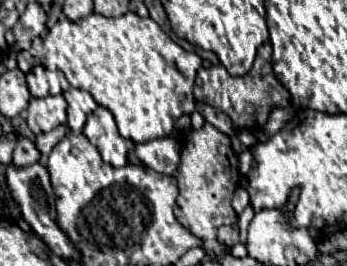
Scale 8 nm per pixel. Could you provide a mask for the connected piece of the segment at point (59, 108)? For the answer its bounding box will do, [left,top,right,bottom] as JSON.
[27,95,67,135]

